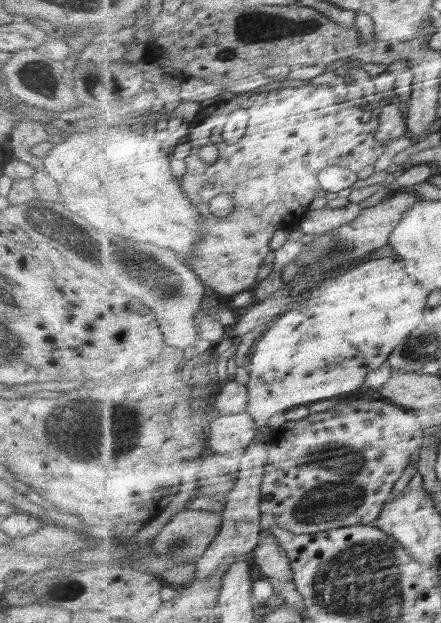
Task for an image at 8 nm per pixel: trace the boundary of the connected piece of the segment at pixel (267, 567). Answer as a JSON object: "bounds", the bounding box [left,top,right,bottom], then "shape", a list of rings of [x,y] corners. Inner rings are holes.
{"bounds":[254,530,295,580],"shape":[[[266,530],[261,534],[261,543],[255,549],[254,562],[259,565],[265,578],[272,580],[292,580],[295,572],[287,550],[281,545],[279,538]]]}

